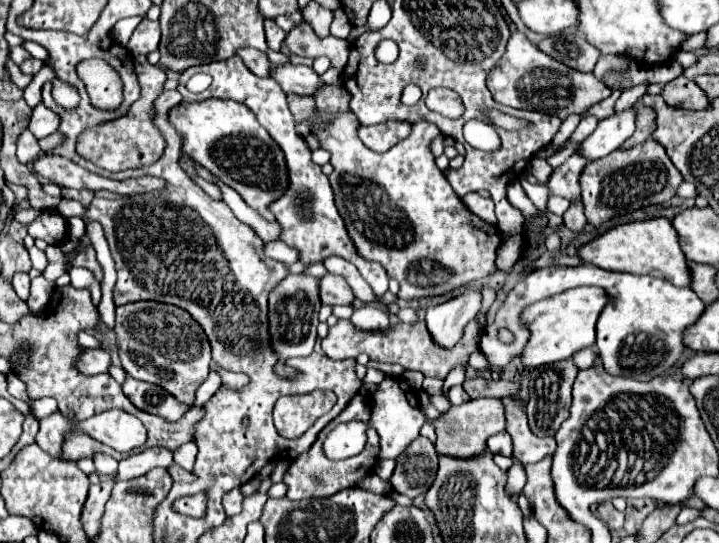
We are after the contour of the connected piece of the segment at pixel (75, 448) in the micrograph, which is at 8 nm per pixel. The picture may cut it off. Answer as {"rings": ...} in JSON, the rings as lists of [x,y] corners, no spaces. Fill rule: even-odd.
{"rings":[[[72,432],[72,434],[68,434],[68,438],[66,438],[66,442],[64,442],[64,458],[70,458],[70,460],[92,458],[92,456],[98,454],[98,452],[110,454],[110,456],[114,456],[116,460],[122,460],[122,458],[124,458],[124,454],[112,450],[110,446],[106,446],[106,444],[90,438],[90,436],[82,434],[82,432]]]}

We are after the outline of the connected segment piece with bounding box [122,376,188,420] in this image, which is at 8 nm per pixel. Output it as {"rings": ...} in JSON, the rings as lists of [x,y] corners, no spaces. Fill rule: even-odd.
{"rings":[[[130,376],[126,378],[122,390],[132,400],[132,404],[136,404],[140,410],[162,416],[166,420],[178,420],[188,410],[188,406],[180,404],[172,394],[164,392],[160,386],[146,384]]]}

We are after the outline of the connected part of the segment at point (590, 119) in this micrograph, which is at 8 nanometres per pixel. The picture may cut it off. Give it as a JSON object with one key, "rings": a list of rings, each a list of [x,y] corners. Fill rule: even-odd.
{"rings":[[[586,114],[586,116],[582,118],[582,122],[580,122],[580,126],[576,128],[576,132],[572,134],[572,140],[574,140],[574,142],[586,140],[586,138],[596,130],[596,124],[598,124],[598,118],[592,116],[592,114]]]}

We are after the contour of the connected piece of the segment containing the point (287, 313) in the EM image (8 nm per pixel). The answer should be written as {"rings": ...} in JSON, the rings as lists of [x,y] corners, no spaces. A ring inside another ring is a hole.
{"rings":[[[290,274],[286,276],[270,294],[270,332],[272,346],[278,352],[280,360],[292,356],[308,356],[316,344],[316,326],[318,326],[318,310],[320,310],[320,294],[318,294],[318,278],[308,274]]]}

